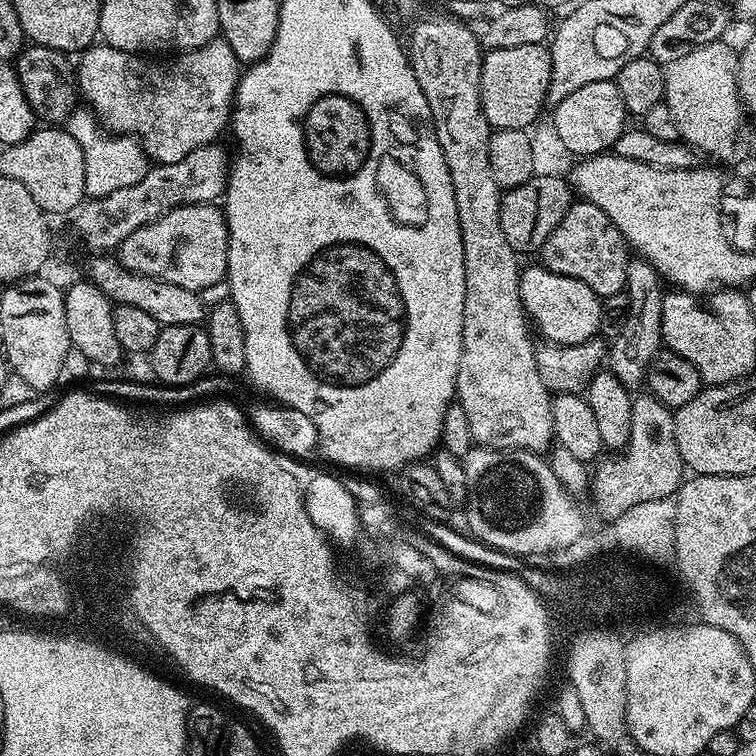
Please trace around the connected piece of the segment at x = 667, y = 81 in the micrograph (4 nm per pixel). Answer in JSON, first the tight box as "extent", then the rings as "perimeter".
{"extent":[663,39,746,165],"perimeter":[[[723,39],[710,42],[706,46],[698,46],[686,54],[686,58],[678,58],[678,62],[667,65],[664,74],[663,103],[670,106],[670,114],[674,114],[674,122],[678,122],[680,140],[697,153],[713,156],[721,165],[732,164],[744,156],[744,116],[746,109],[740,103],[740,91],[736,85],[737,49],[724,44]]]}

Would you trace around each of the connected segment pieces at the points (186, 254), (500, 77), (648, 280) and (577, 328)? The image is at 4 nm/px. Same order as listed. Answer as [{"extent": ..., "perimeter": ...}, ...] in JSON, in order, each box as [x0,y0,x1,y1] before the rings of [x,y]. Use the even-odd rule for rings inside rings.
[{"extent":[118,204,228,292],"perimeter":[[[184,204],[140,227],[120,244],[118,259],[140,276],[200,292],[225,279],[228,271],[228,224],[223,211],[211,204]]]},{"extent":[480,44,552,130],"perimeter":[[[544,44],[514,46],[507,50],[484,52],[480,97],[482,114],[492,129],[518,130],[531,129],[531,124],[546,108],[550,74],[552,73],[552,53]]]},{"extent":[606,258,666,390],"perimeter":[[[643,258],[628,261],[628,273],[624,287],[630,298],[630,319],[620,333],[611,341],[606,352],[606,364],[618,382],[630,390],[643,385],[652,371],[652,364],[662,351],[662,302],[666,295],[666,284],[654,270],[654,266]]]},{"extent":[520,266,602,344],"perimeter":[[[543,266],[525,267],[520,273],[520,297],[529,321],[537,333],[540,331],[545,336],[543,339],[547,343],[581,344],[600,332],[602,298],[590,290],[586,282],[578,282],[578,278],[554,274]]]}]

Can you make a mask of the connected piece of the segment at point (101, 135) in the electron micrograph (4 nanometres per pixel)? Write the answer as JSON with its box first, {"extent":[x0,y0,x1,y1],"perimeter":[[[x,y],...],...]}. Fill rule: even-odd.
{"extent":[66,107,150,197],"perimeter":[[[74,107],[66,121],[66,129],[82,148],[85,158],[85,190],[89,197],[114,194],[114,190],[122,190],[122,186],[134,186],[142,182],[142,178],[146,178],[150,161],[144,153],[144,145],[134,136],[125,136],[101,128],[91,108]]]}

